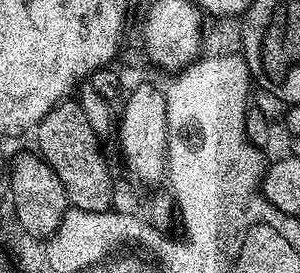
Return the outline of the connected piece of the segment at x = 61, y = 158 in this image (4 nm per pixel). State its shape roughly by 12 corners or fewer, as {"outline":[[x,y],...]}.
{"outline":[[78,101],[35,127],[74,209],[106,214],[115,186]]}

